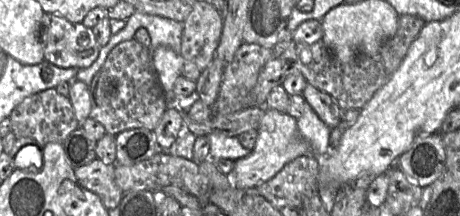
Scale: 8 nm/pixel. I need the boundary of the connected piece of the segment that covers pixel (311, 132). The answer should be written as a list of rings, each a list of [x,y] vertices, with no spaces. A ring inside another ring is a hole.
[[[307,102],[303,105],[302,116],[297,119],[297,127],[311,146],[311,156],[323,156],[331,151],[329,143],[331,128],[320,119]]]

